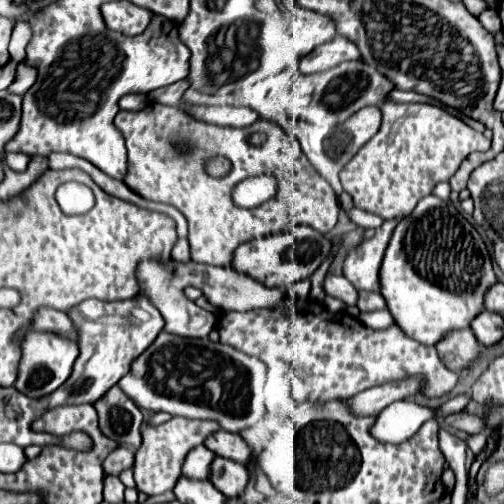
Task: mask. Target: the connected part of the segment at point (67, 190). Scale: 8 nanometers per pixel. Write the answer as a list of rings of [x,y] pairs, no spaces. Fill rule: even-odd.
[[[67,182],[57,190],[57,202],[65,214],[83,214],[91,208],[91,190],[77,182]]]

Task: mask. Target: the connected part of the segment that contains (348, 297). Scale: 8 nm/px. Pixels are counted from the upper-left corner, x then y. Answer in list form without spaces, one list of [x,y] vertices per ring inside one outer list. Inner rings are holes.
[[[329,274],[325,278],[325,292],[333,298],[343,300],[347,306],[355,306],[355,300],[359,298],[359,292],[351,286],[351,282],[345,276]]]

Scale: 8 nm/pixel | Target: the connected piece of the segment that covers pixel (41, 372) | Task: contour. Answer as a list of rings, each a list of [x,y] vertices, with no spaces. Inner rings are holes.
[[[31,330],[23,340],[23,360],[19,366],[19,378],[15,382],[15,388],[29,398],[41,398],[55,392],[71,376],[77,356],[79,356],[79,346],[75,342],[69,342],[51,332]]]

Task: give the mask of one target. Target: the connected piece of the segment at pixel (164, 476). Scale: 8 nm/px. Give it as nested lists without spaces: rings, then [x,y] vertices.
[[[173,416],[169,422],[165,422],[161,426],[143,424],[143,428],[141,428],[143,442],[141,442],[139,450],[135,452],[135,464],[133,464],[135,482],[137,482],[139,492],[145,492],[147,496],[155,496],[155,494],[173,490],[177,480],[183,474],[181,468],[183,468],[185,456],[193,448],[203,444],[207,440],[207,436],[215,434],[217,430],[219,430],[219,424],[215,424],[211,420],[187,420],[183,416]]]

